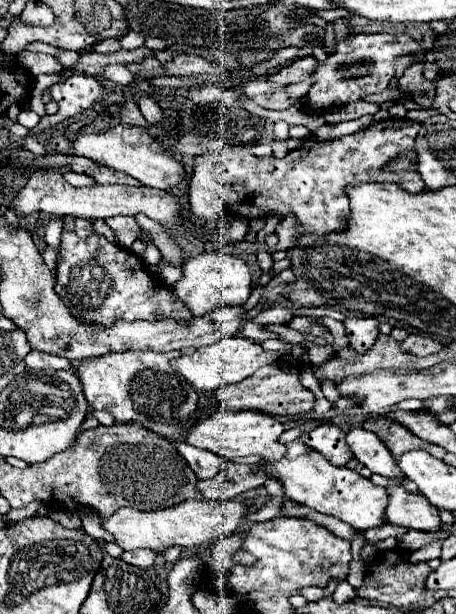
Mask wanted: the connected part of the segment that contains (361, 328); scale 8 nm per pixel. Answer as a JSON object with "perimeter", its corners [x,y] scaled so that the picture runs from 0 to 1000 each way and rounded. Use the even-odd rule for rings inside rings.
{"perimeter":[[[765,515],[765,518],[757,518],[752,531],[757,531],[757,544],[765,550],[765,560],[792,573],[800,573],[800,567],[814,567],[818,554],[831,544],[827,528],[831,524],[818,515]]]}

